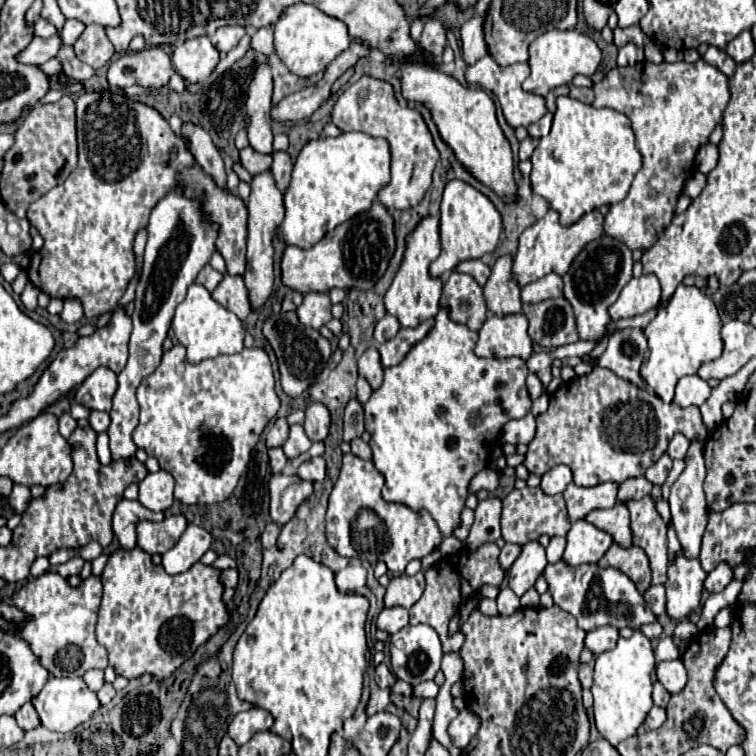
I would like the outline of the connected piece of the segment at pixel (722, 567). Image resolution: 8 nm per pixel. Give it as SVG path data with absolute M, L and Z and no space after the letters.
M719 563L711 573L707 573L707 579L705 579L705 589L709 593L717 593L717 591L723 591L733 579L733 569L727 565L727 563Z

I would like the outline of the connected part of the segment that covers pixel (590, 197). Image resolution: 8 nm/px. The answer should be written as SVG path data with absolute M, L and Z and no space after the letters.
M557 97L557 111L553 117L551 133L539 139L531 163L533 163L531 171L533 193L541 195L549 203L549 207L559 213L561 225L569 225L575 223L581 215L601 205L619 203L627 195L635 173L641 169L641 153L635 147L631 123L623 113L617 113L613 109L595 109L571 97Z

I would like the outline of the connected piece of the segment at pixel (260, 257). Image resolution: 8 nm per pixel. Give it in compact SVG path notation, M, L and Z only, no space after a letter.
M263 171L253 175L251 181L251 195L247 199L247 209L249 209L249 223L247 223L247 271L243 275L245 285L249 287L249 301L251 309L261 307L273 289L273 247L271 239L281 225L281 219L285 215L285 207L281 203L281 191L275 185L275 179L271 171Z

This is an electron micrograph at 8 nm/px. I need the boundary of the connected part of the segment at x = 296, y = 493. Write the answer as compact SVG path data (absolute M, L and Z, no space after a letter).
M273 475L269 479L269 517L275 523L285 525L297 511L297 507L313 493L313 483L299 479L297 475Z

